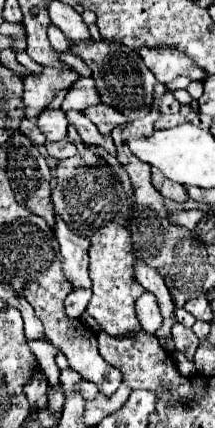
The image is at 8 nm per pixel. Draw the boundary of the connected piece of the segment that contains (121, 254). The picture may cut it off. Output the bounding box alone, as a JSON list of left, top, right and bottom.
[53,123,145,337]

